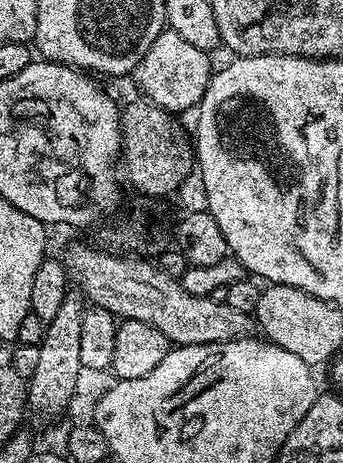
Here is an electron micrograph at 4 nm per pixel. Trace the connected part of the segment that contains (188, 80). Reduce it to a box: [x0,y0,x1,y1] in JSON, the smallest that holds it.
[134,28,214,115]

